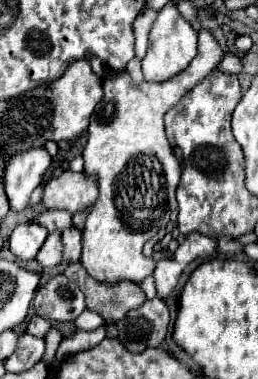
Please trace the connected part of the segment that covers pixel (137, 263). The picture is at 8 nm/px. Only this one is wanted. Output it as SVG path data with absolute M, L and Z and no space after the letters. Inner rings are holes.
M203 29L199 33L199 53L191 61L191 65L181 71L181 75L167 79L165 83L133 83L127 71L121 73L107 73L103 81L103 99L97 103L91 123L89 123L89 141L83 151L85 171L99 175L99 199L89 209L89 217L83 229L83 253L81 263L85 265L87 273L101 283L115 285L119 281L135 281L141 283L145 277L153 275L155 261L147 259L141 249L143 245L157 237L159 231L169 223L169 215L177 209L175 189L181 177L181 163L173 155L173 145L165 135L165 113L177 105L187 91L191 91L201 79L205 79L213 69L217 69L219 61L223 59L223 49L219 47L217 39L211 31Z

